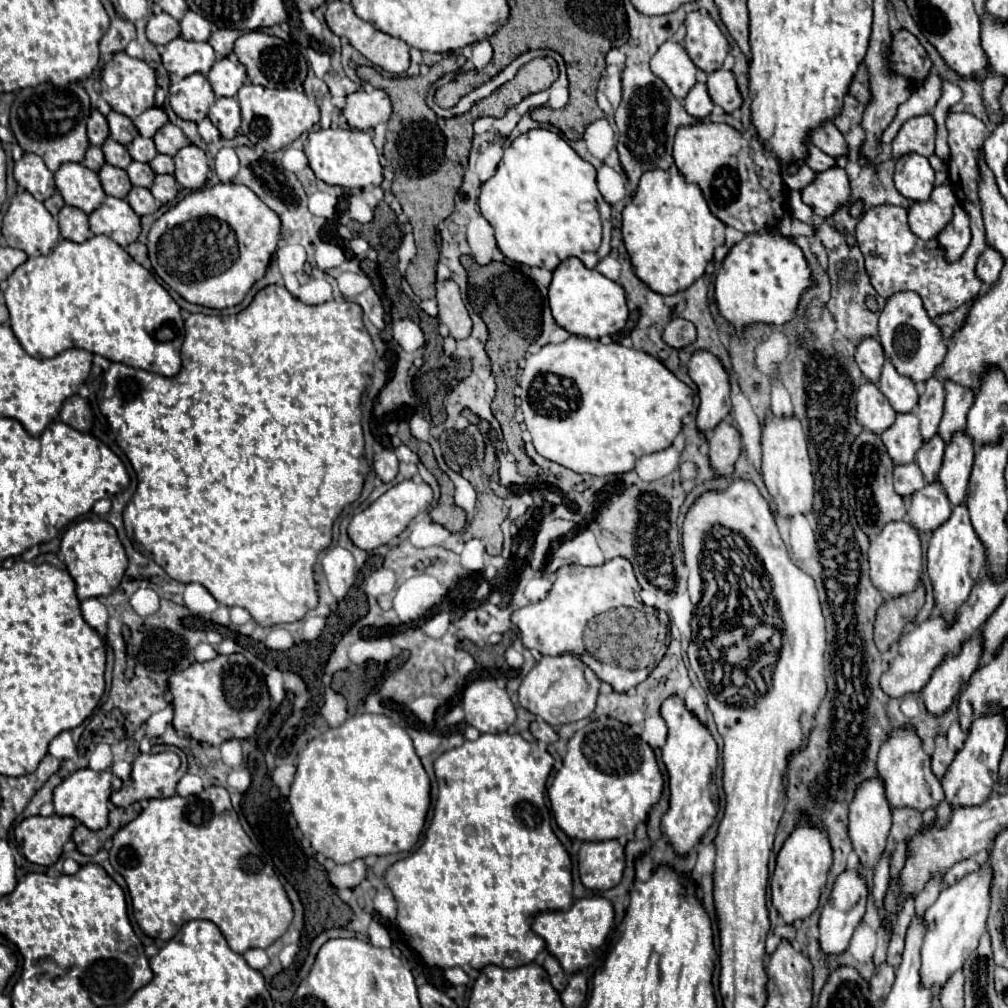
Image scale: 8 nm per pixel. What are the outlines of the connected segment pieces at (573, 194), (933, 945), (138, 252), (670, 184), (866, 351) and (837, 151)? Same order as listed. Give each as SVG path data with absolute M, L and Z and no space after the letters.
M540 127L512 141L496 173L482 185L478 203L484 219L496 229L504 257L554 271L568 257L578 257L588 269L602 259L598 199L602 197L596 187L596 169L558 133Z
M984 863L978 873L970 873L960 883L944 889L936 903L926 909L924 921L932 925L926 929L922 939L922 967L920 967L920 985L926 989L940 989L944 983L962 969L968 955L974 953L978 941L986 929L986 917L990 909L990 881L992 871L990 865Z
M136 241L136 243L132 243L128 249L126 249L128 253L130 253L130 257L134 259L134 261L138 261L140 265L146 265L146 267L150 267L150 261L148 261L148 251L146 251L146 245L142 245L140 241Z
M676 167L644 173L636 195L622 211L622 237L634 273L662 295L684 291L704 275L714 249L724 245L724 229L726 225L708 209L702 189L696 183L686 183Z
M868 337L858 345L856 363L860 365L860 371L866 377L866 381L876 383L880 379L880 369L884 365L884 361L886 361L886 357L882 351L882 345L876 339Z
M824 121L816 129L812 129L810 131L810 143L814 143L818 149L822 149L830 157L838 157L838 155L848 153L846 141L832 121Z

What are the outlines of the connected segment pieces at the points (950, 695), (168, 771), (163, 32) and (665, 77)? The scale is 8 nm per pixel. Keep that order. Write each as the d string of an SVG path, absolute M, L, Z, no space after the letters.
M976 635L962 645L960 655L946 657L944 663L934 671L930 683L922 689L920 699L924 701L928 713L944 715L956 701L962 685L970 681L976 665L982 657L982 637Z
M162 751L162 753L148 753L138 755L132 763L132 775L122 785L120 791L112 795L112 803L116 807L128 807L136 801L144 799L156 799L162 797L164 787L170 783L170 779L180 769L180 757L174 751Z
M158 13L148 19L146 35L154 45L166 45L168 41L172 41L180 35L180 25L168 13Z
M664 41L652 57L650 67L652 73L660 77L678 99L684 99L696 85L698 67L688 57L688 51L676 41Z

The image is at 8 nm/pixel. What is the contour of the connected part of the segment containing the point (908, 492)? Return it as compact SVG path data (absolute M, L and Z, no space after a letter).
M916 463L894 467L894 489L900 497L908 499L912 497L912 493L916 493L916 489L922 489L924 485L926 481Z

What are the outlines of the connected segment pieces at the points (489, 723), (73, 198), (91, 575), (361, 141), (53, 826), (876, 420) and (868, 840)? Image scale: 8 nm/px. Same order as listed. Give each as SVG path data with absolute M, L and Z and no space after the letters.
M505 678L472 681L464 691L462 709L466 713L466 723L482 733L502 733L516 721Z
M64 163L54 173L56 187L60 195L64 197L66 205L82 209L86 215L90 215L94 209L98 209L106 197L98 173L84 167L82 163Z
M84 519L84 521L74 523L62 537L60 555L62 555L60 559L66 563L66 569L76 583L76 595L80 601L90 599L90 597L110 595L120 585L122 575L128 567L128 559L116 535L116 529L104 519L100 521Z
M318 129L310 131L304 153L318 179L340 187L374 187L382 183L382 165L372 137L358 129Z
M26 817L14 831L18 849L36 865L54 865L76 827L74 817Z
M864 383L856 393L856 421L862 429L868 429L876 435L884 433L894 423L894 409L890 407L888 399L878 391L876 385Z
M878 777L862 783L856 791L856 797L850 805L850 825L848 825L848 835L852 841L852 847L856 851L856 855L860 857L860 865L866 869L874 869L876 863L880 861L884 847L886 847L886 839L890 833L890 825L892 825L892 811L890 805L884 797L884 785Z

